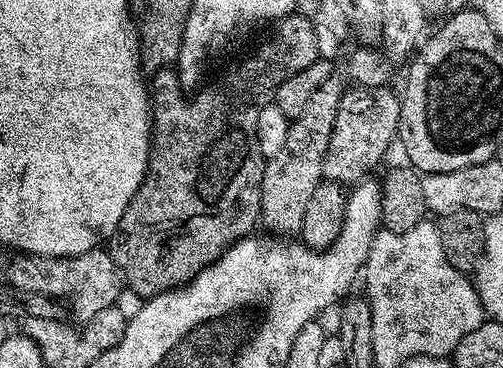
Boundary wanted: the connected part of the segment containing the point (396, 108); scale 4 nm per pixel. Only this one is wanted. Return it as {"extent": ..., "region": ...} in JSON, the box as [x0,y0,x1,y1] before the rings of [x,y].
{"extent":[323,87,400,185],"region":[[[360,87],[354,91],[357,93],[345,92],[338,107],[338,119],[334,119],[334,131],[323,163],[327,180],[343,185],[357,184],[383,159],[388,144],[394,141],[400,128],[400,97],[389,89]]]}

